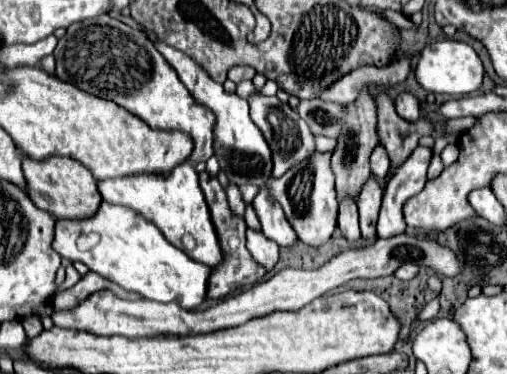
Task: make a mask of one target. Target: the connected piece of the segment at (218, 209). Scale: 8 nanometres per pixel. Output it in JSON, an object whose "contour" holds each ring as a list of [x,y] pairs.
{"contour":[[[201,172],[199,178],[201,178],[201,190],[205,194],[205,200],[207,200],[207,206],[209,206],[209,212],[211,212],[213,226],[215,226],[217,236],[219,236],[219,246],[221,246],[221,252],[223,252],[223,262],[217,264],[215,268],[211,268],[211,276],[209,276],[209,284],[207,284],[207,298],[223,298],[223,296],[235,292],[237,288],[261,282],[265,278],[267,270],[261,264],[257,264],[253,260],[253,256],[249,254],[249,250],[245,248],[245,230],[247,230],[247,224],[245,224],[243,218],[235,216],[229,210],[225,190],[217,182],[217,178],[209,178],[207,172]]]}

